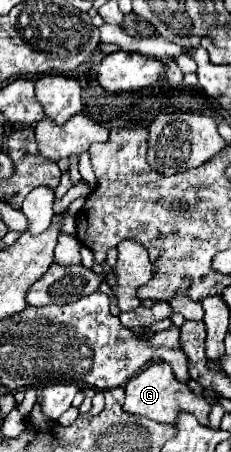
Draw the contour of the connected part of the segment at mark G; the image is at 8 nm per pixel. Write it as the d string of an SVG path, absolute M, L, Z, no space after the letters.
M154 362L150 364L146 370L142 370L136 378L132 378L126 386L126 402L124 402L124 410L130 412L130 414L138 414L138 416L144 416L148 420L154 420L154 422L160 422L160 424L176 424L178 420L178 414L180 412L188 412L188 414L194 414L196 420L202 424L202 426L208 426L208 414L210 414L210 404L194 394L186 384L178 382L172 374L172 368L166 364L166 362Z

